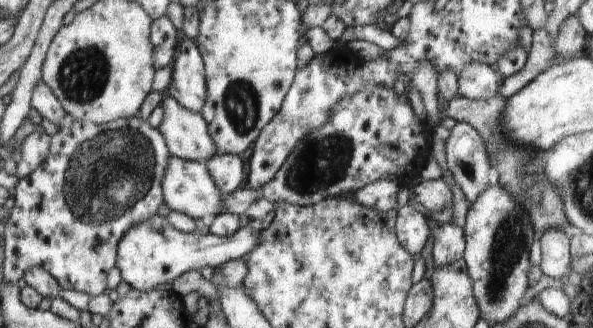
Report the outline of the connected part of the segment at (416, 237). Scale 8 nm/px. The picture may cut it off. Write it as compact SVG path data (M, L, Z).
M409 203L397 209L395 233L402 248L414 257L424 250L430 230L426 218Z

